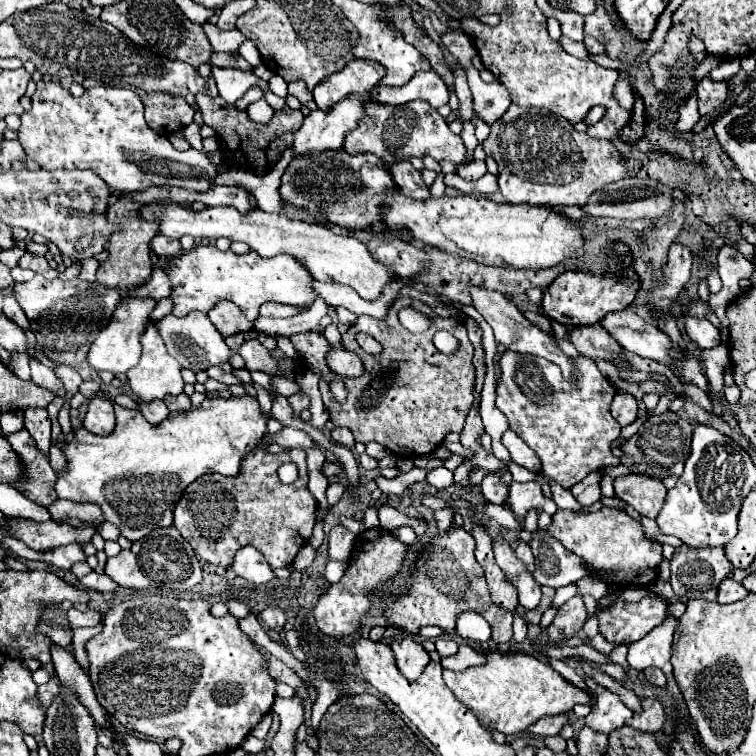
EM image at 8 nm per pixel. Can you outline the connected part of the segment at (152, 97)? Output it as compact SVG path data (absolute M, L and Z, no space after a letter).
M136 92L140 94L146 108L146 122L154 132L168 136L186 128L194 118L194 110L186 104L184 98L174 98L164 92Z

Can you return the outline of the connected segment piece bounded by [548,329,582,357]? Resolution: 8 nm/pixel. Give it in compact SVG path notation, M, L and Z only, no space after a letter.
M553 329L548 332L548 334L551 336L551 338L554 338L554 341L560 346L560 349L568 356L570 357L580 357L582 356L578 351L576 351L576 348L573 346L573 344L568 339L557 339L555 337Z

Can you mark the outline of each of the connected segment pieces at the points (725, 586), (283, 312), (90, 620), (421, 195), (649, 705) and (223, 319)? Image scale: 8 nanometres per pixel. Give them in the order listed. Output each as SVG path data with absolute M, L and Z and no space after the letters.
M724 578L718 586L718 602L720 604L730 604L730 602L736 602L736 600L742 600L748 596L748 590L736 582L734 578Z
M268 302L260 306L260 316L270 316L270 318L288 318L298 314L300 308L288 308L288 304L278 304L278 302Z
M71 608L67 612L67 616L72 628L92 628L100 624L100 620L98 620L98 612L92 610L89 610L87 612L80 612L76 608Z
M400 160L394 162L390 166L390 174L396 180L400 192L404 192L406 196L412 196L416 200L426 200L428 198L428 186L422 182L420 172L408 162L408 160Z
M642 698L642 714L634 714L626 724L642 732L658 732L666 722L664 706L654 698Z
M220 300L216 308L208 312L208 318L216 326L216 330L226 338L236 332L246 332L252 328L252 322L246 320L244 312L232 300Z

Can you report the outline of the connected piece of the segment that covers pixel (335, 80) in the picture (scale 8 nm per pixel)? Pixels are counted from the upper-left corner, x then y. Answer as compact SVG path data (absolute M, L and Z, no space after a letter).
M354 58L340 72L326 76L312 90L314 102L318 104L318 108L330 108L332 104L336 104L336 100L342 100L344 96L352 92L364 94L384 78L384 72L386 70L380 62L366 60L366 58Z

